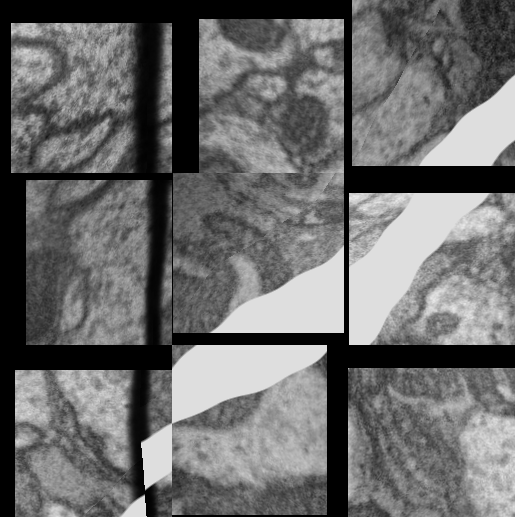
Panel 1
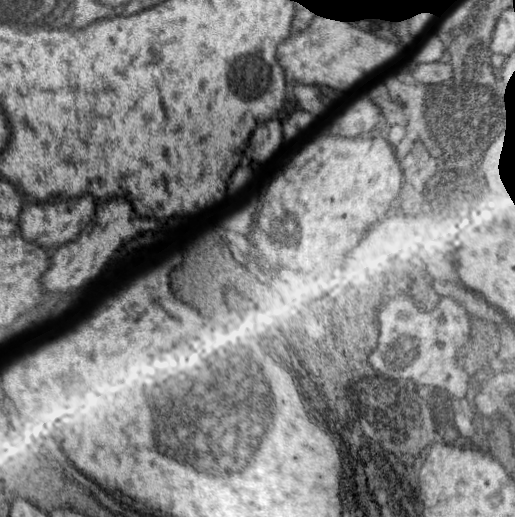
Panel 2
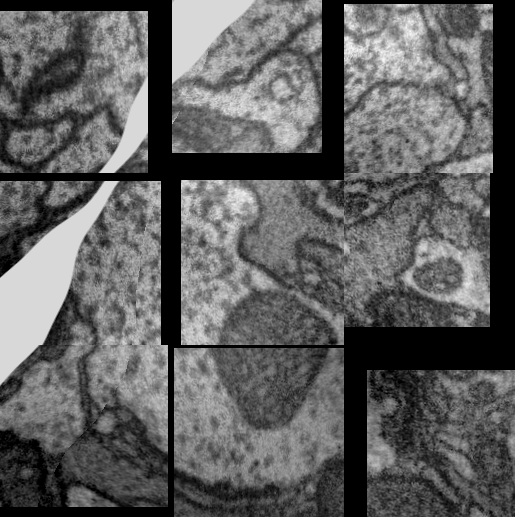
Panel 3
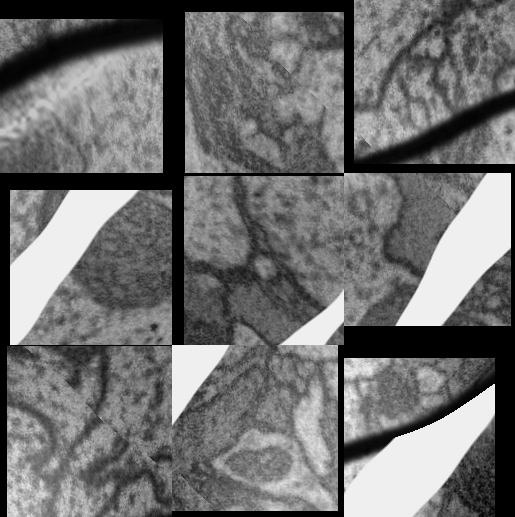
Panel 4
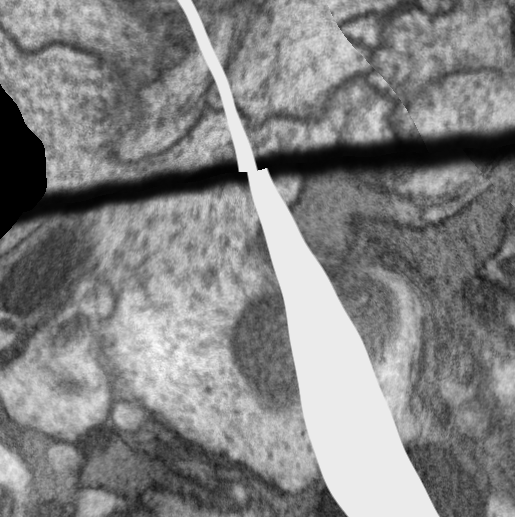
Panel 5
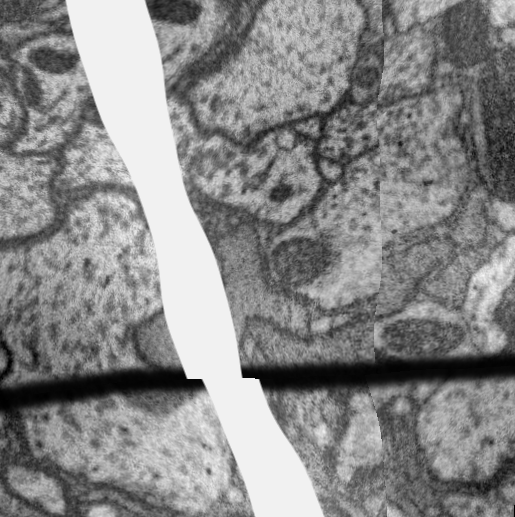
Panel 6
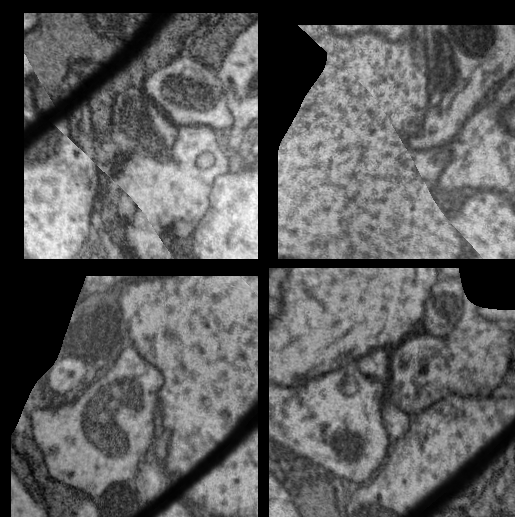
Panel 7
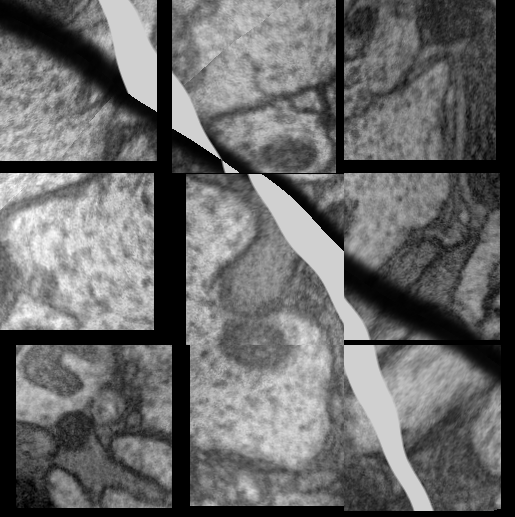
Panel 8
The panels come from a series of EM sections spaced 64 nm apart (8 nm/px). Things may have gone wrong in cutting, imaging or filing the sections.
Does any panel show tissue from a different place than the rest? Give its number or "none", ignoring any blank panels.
none

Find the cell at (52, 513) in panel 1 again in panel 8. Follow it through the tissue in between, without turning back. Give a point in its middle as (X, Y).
(64, 492)

